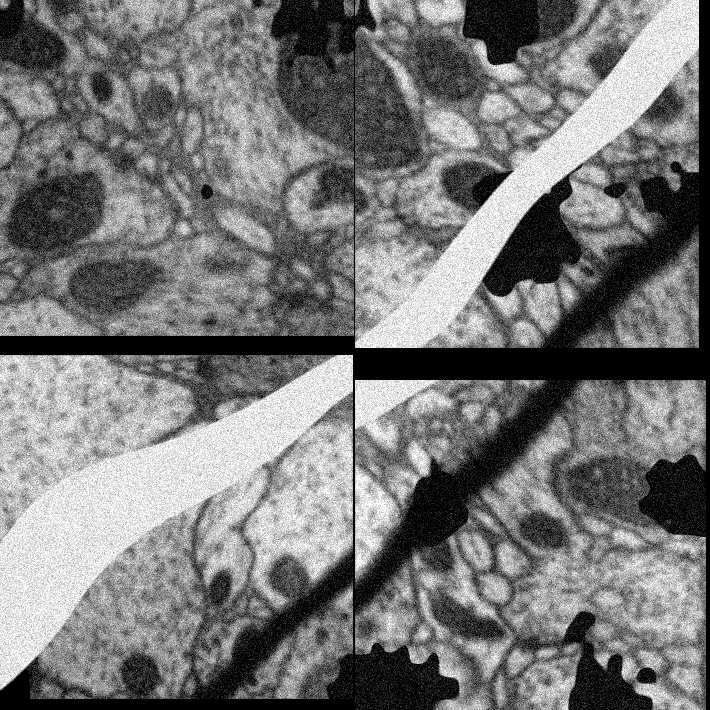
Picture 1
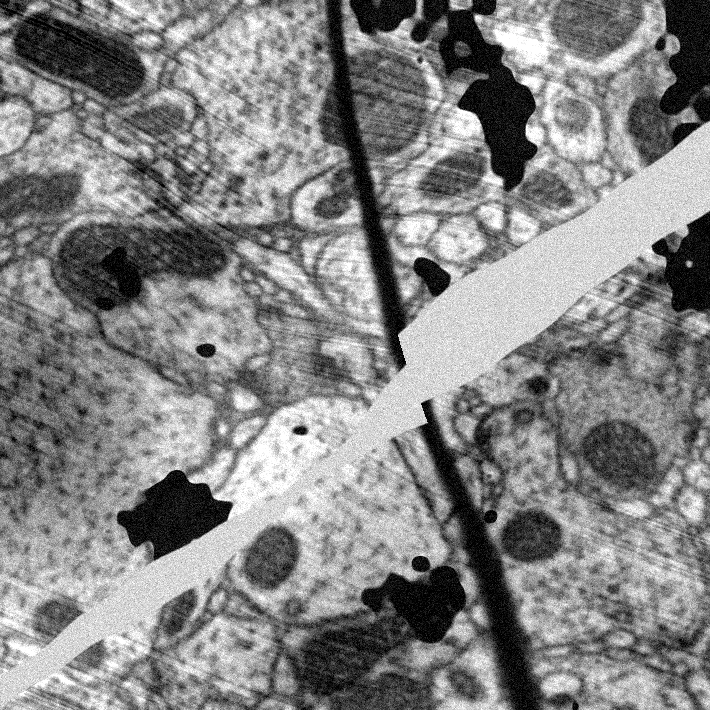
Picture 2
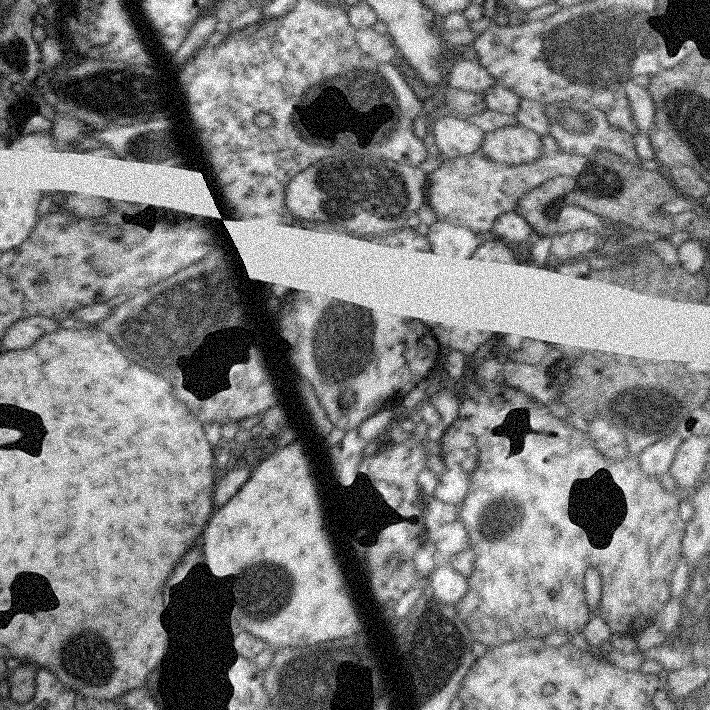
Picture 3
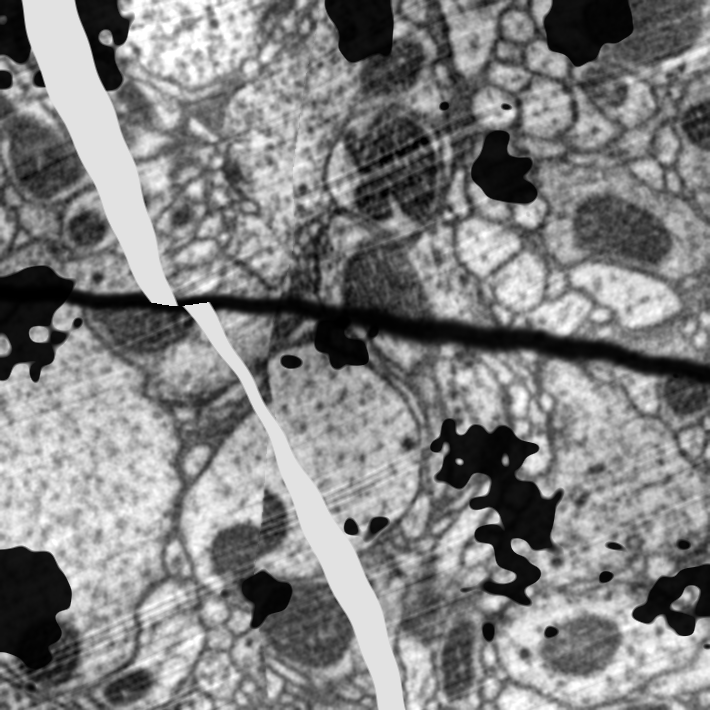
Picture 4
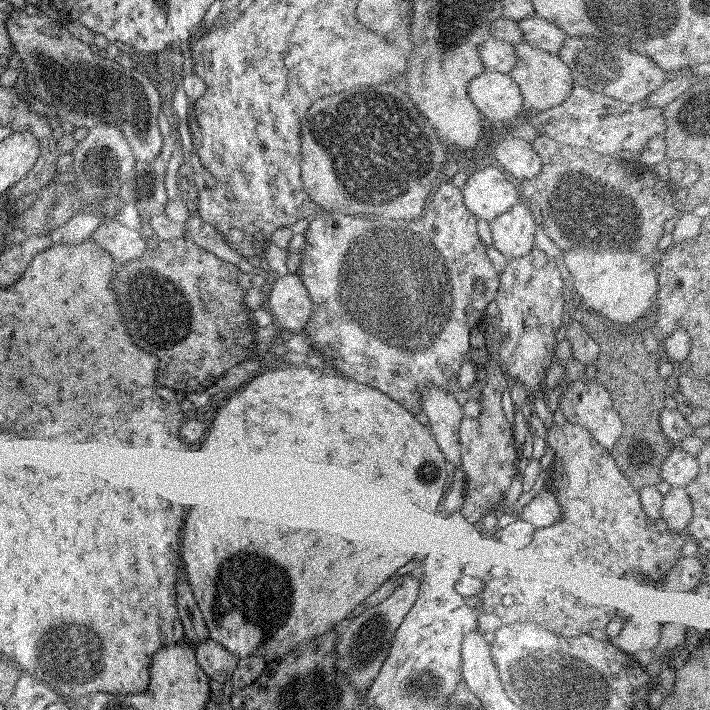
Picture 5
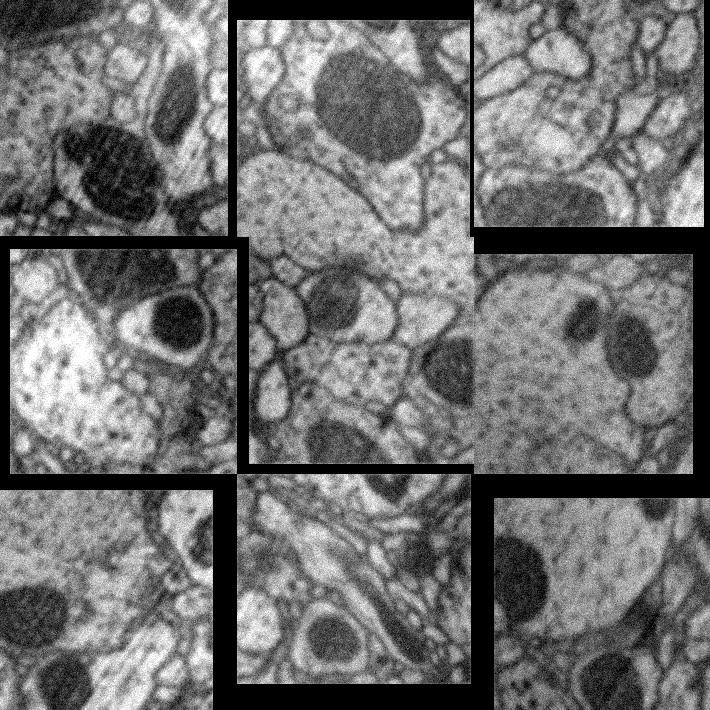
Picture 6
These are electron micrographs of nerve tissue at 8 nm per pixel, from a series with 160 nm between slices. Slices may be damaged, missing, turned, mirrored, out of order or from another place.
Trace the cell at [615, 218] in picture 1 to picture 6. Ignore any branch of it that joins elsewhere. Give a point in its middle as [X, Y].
[284, 314]

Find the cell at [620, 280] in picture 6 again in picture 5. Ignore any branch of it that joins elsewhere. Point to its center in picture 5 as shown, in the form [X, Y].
[122, 243]

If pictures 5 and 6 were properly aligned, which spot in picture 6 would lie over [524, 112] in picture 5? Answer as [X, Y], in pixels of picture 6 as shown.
[279, 362]

